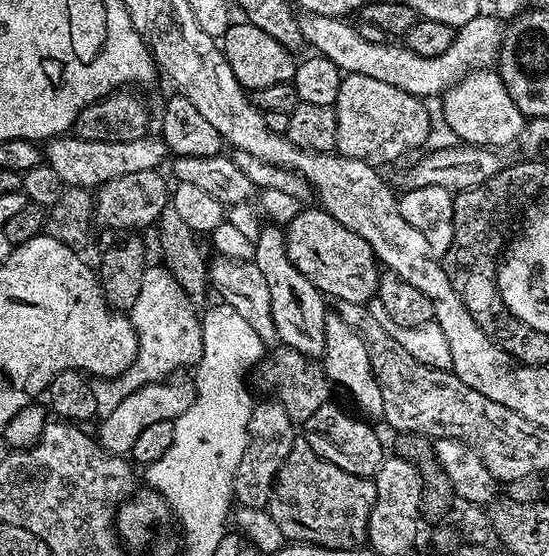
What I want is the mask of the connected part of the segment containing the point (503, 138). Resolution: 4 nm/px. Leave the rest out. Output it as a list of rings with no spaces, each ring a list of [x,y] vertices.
[[[493,69],[471,70],[459,82],[441,95],[442,118],[455,134],[459,143],[468,146],[506,148],[519,141],[526,128],[527,119],[516,108],[508,88],[502,83],[502,75]]]

